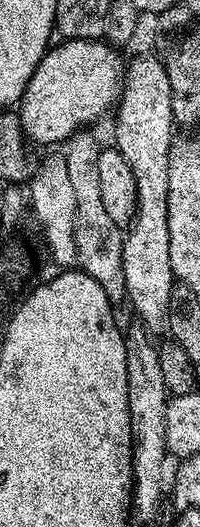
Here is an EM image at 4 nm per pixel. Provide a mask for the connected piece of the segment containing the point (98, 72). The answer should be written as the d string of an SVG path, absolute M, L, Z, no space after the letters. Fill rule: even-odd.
M68 38L59 41L59 46L57 44L51 45L47 49L46 55L40 60L40 64L36 68L36 72L32 72L32 80L28 80L26 85L26 94L32 96L34 94L34 138L42 146L50 146L46 148L54 148L54 146L59 142L59 144L65 143L73 134L77 134L79 130L83 128L93 127L93 122L105 112L106 109L113 107L115 103L119 100L119 93L123 88L123 75L124 75L124 58L122 60L121 56L118 54L119 51L115 47L111 46L109 42L105 40L95 40L92 38Z

